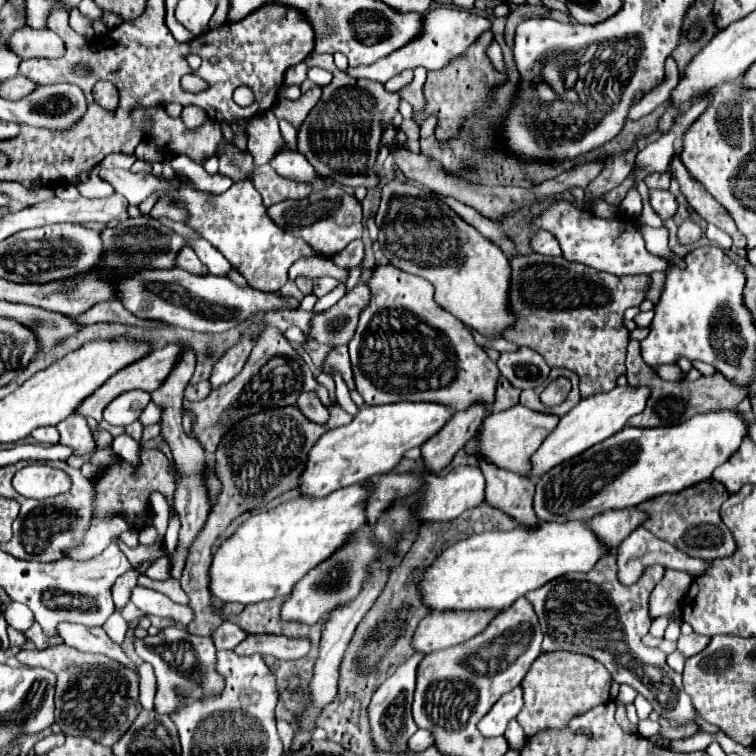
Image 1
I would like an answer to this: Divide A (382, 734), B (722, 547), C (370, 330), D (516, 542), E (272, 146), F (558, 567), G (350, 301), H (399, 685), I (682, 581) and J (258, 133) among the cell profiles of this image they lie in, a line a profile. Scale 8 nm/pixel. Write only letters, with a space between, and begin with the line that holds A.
A H
B
C
D F
E J
G
I

